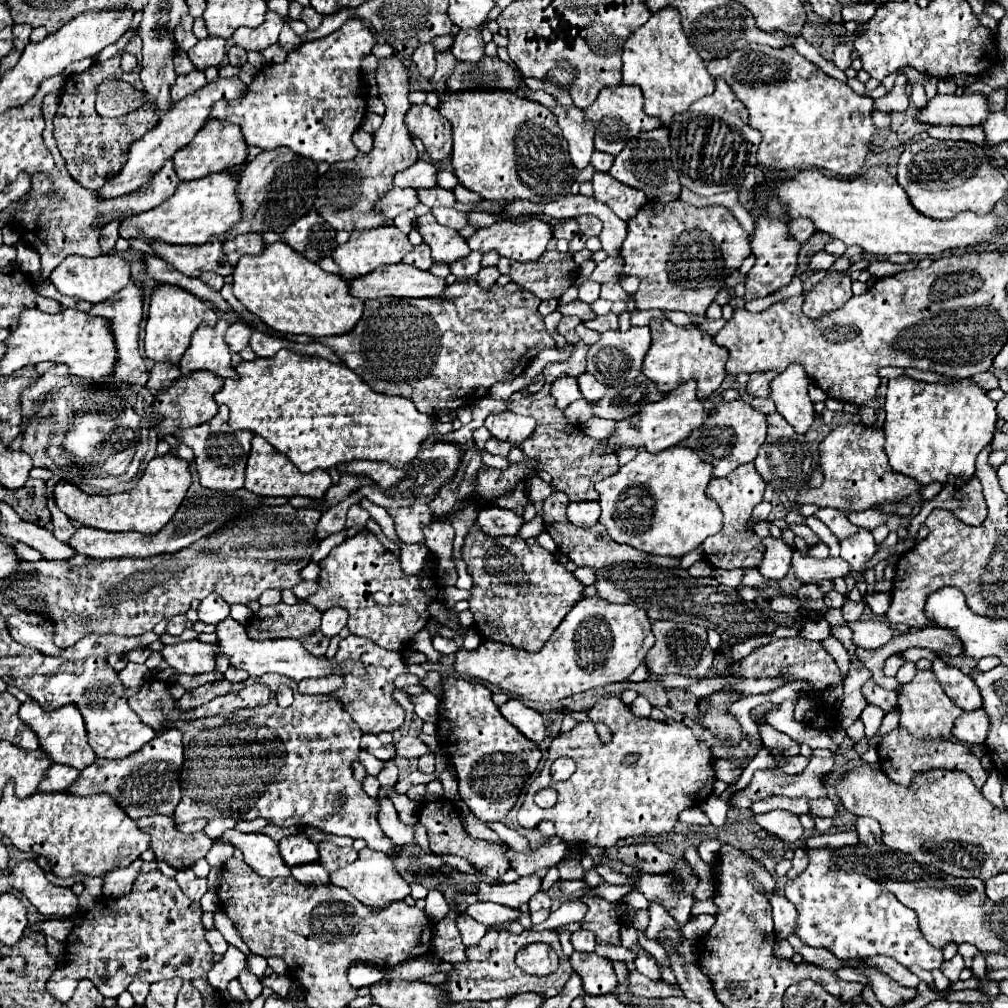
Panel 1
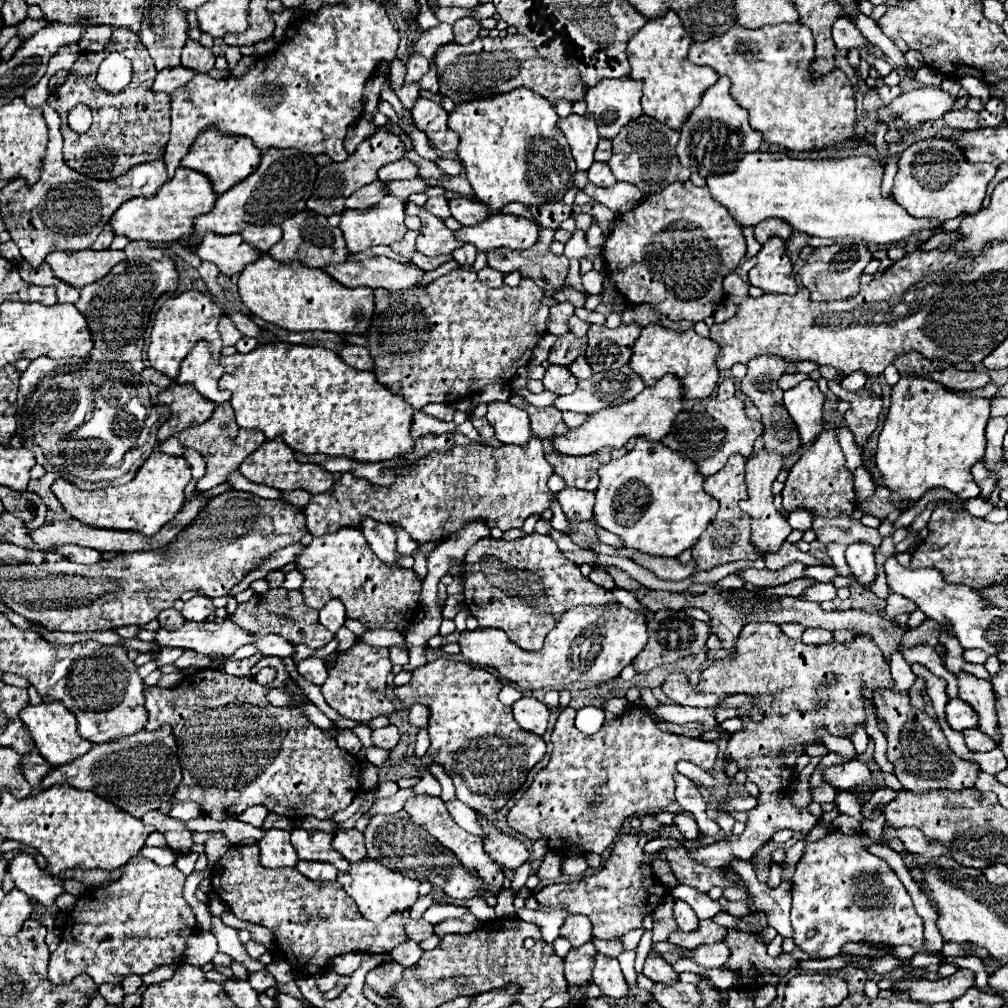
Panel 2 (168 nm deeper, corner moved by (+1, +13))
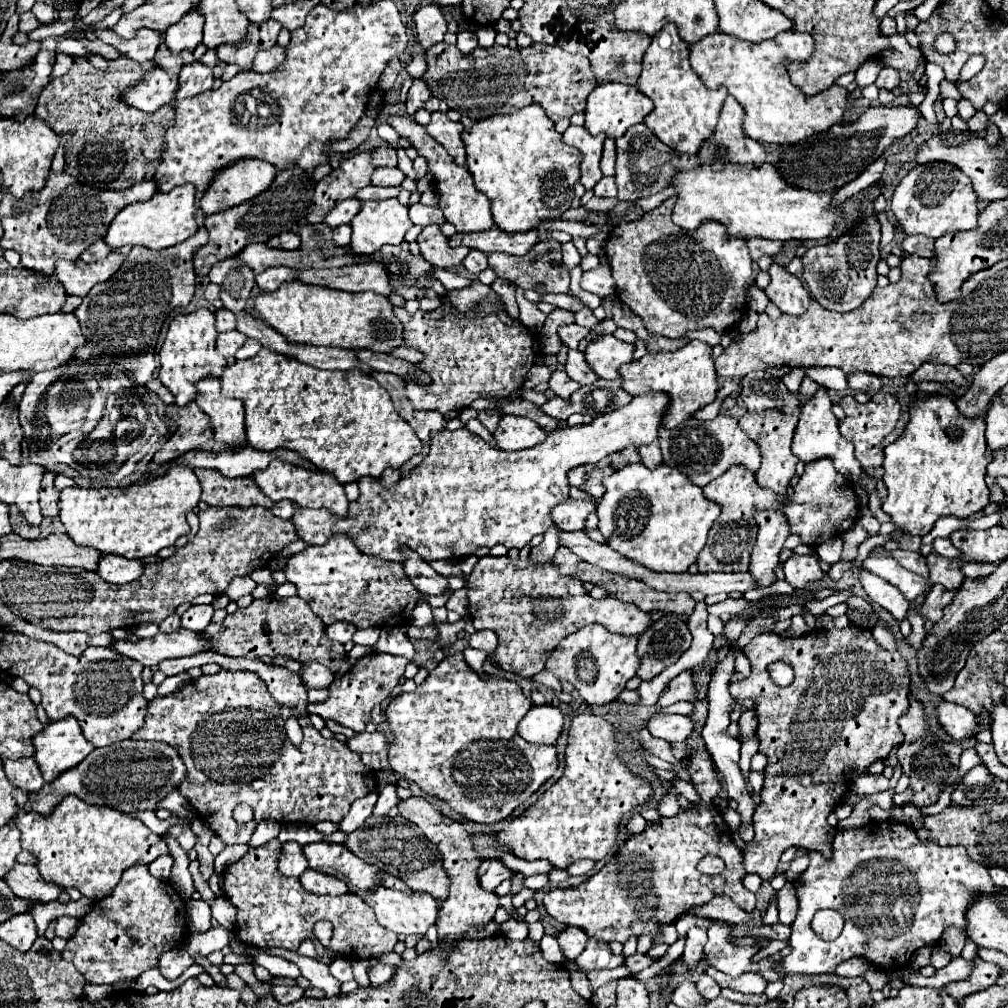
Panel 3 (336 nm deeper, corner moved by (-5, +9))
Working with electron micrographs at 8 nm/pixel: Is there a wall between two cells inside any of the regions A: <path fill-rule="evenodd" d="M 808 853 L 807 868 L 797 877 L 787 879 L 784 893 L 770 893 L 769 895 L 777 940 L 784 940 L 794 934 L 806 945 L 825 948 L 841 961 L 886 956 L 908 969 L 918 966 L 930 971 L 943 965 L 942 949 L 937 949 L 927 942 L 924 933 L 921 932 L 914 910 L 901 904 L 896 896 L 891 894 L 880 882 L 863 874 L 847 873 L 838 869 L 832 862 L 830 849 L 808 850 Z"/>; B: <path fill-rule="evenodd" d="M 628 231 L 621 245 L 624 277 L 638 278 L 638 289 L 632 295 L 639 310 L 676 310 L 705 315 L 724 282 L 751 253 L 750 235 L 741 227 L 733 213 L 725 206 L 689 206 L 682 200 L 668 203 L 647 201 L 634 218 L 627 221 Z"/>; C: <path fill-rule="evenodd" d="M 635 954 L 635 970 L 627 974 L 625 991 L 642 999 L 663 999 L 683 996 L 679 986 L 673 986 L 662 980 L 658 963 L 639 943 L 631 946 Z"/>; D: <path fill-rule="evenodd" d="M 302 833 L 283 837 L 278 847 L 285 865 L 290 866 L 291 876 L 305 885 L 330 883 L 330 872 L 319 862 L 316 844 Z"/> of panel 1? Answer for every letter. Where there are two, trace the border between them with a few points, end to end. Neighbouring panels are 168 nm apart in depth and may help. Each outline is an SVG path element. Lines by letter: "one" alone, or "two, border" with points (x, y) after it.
A: two, border (783, 893), (794, 905), (798, 914), (795, 922), (795, 934)
B: one
C: two, border (634, 970), (654, 980), (662, 980)
D: two, border (317, 861), (308, 861), (303, 864), (290, 866)

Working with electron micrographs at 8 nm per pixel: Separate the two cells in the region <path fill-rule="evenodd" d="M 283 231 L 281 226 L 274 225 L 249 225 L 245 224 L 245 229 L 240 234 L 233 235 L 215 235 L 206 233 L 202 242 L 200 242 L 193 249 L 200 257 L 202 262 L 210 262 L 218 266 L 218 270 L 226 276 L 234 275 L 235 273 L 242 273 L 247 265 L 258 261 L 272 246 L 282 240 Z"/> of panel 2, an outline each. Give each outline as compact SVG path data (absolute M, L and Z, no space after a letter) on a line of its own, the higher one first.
M245 224L245 229L239 235L256 249L261 252L267 252L272 246L282 240L283 231L281 226L272 224L265 226Z
M208 232L193 250L202 262L215 264L226 276L242 273L247 265L258 261L263 255L239 234L221 236Z

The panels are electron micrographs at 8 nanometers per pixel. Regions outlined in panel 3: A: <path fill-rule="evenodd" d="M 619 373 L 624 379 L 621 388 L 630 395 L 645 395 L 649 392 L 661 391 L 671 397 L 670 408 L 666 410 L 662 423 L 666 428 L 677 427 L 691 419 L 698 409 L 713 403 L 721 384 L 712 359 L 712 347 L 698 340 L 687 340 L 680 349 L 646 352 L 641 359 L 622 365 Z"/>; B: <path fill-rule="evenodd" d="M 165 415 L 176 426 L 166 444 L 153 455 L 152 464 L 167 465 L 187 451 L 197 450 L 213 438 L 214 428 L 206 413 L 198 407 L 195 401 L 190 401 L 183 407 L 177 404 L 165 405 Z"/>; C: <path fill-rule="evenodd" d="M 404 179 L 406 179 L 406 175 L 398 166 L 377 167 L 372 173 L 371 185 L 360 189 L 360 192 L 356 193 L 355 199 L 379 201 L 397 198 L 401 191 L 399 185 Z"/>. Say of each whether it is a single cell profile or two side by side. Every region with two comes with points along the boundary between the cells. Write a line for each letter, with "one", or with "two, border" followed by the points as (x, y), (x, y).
A: one
B: one
C: two, border (371, 184), (385, 186), (398, 186)

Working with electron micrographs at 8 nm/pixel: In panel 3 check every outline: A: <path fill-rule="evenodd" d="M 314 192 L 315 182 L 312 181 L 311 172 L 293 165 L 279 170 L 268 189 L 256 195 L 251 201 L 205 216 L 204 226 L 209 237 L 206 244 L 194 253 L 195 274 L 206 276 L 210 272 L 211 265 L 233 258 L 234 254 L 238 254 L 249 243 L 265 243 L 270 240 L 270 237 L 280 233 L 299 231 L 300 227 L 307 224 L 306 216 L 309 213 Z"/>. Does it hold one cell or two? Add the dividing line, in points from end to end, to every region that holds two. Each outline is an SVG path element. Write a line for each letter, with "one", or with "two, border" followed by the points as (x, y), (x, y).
A: one

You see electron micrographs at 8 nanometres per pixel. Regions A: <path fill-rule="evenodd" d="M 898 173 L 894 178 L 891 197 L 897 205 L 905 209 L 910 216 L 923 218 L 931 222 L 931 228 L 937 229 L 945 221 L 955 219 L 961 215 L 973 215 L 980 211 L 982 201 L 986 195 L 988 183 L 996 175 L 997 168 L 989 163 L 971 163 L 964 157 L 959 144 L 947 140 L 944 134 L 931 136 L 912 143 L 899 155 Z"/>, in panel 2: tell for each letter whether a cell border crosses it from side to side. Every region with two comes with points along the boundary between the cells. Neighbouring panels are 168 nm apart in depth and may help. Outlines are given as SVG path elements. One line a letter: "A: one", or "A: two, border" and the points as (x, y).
A: one

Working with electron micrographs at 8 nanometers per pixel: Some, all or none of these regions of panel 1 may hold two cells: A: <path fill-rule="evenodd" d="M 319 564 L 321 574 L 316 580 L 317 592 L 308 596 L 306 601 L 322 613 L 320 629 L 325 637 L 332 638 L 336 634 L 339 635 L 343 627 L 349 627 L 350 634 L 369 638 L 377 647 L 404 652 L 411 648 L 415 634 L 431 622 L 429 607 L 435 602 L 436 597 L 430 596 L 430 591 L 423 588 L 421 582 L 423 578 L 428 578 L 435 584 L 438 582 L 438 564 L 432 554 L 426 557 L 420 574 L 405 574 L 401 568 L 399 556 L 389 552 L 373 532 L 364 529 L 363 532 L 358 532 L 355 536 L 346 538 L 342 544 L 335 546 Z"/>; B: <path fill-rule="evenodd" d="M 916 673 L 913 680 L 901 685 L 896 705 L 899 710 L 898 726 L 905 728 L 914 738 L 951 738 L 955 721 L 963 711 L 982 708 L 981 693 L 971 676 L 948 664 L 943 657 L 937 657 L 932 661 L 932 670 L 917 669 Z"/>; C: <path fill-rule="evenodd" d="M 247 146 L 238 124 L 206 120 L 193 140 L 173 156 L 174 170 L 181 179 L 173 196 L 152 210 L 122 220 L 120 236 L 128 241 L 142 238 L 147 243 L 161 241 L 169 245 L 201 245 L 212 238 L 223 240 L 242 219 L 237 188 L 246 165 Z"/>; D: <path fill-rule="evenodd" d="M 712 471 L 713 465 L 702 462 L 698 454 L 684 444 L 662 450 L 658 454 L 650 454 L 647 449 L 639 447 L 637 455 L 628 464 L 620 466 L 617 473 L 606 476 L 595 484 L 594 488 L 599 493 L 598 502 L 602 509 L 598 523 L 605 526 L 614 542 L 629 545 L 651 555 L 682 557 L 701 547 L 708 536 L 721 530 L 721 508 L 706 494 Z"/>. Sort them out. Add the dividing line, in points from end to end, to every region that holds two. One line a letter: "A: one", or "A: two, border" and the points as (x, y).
A: two, border (322, 613), (329, 607), (342, 607), (347, 612), (346, 626)
B: two, border (932, 670), (936, 681), (944, 693), (963, 710)
C: two, border (244, 166), (240, 164), (221, 171), (208, 173), (196, 179), (181, 181)
D: one

